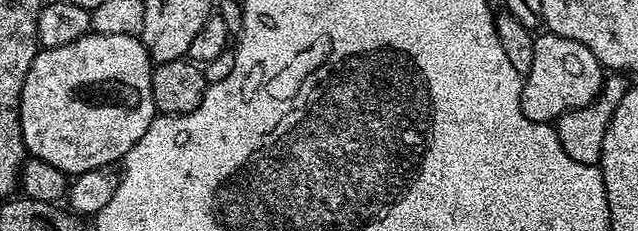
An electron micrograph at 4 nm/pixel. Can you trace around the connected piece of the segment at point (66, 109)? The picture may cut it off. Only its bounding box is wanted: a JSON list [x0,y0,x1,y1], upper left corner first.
[21,32,157,176]

